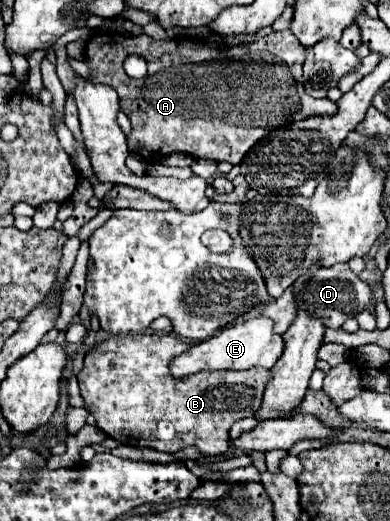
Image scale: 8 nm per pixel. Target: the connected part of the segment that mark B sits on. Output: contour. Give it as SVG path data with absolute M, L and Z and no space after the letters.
M126 334L110 336L102 344L96 344L84 358L84 368L78 372L78 384L88 412L96 418L96 426L120 444L154 448L160 452L178 452L188 446L198 448L202 454L222 454L230 448L228 430L236 420L252 416L260 404L266 384L270 382L270 370L218 370L200 372L192 378L172 378L170 362L188 350L188 342L174 334Z

